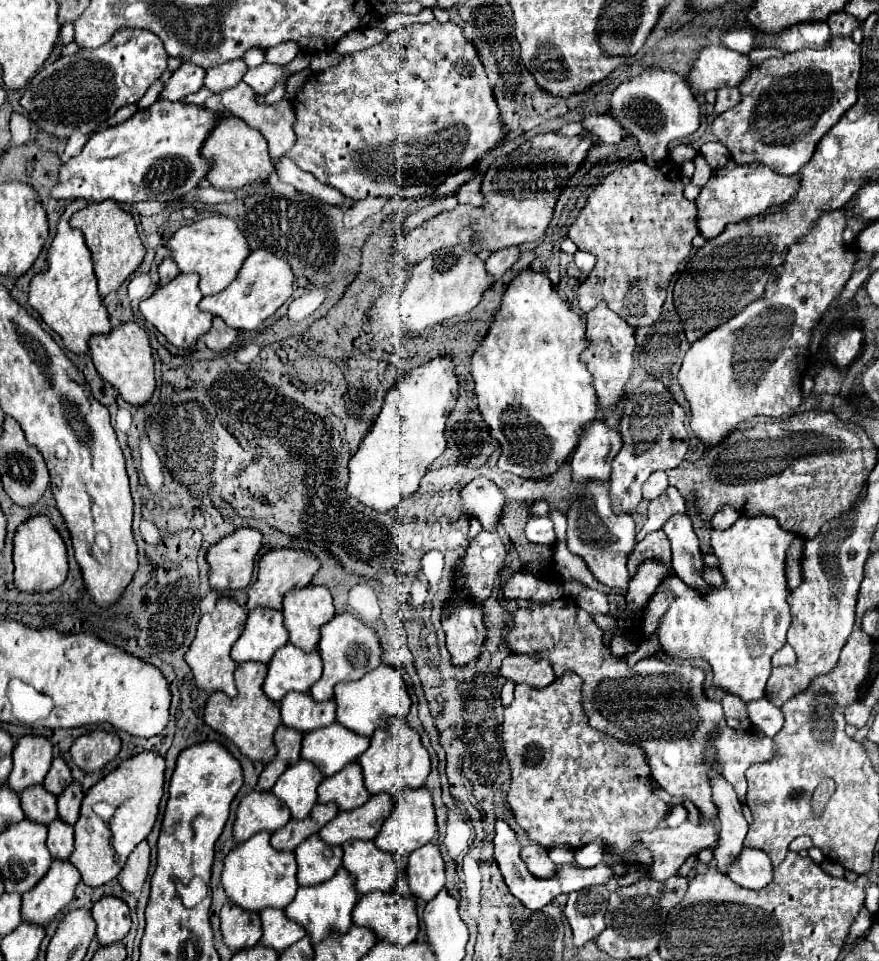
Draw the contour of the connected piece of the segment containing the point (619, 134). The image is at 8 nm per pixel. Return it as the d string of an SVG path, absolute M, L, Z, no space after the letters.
M592 115L592 117L586 117L582 123L584 123L584 129L602 143L616 145L626 137L620 123L616 123L616 119L610 115Z

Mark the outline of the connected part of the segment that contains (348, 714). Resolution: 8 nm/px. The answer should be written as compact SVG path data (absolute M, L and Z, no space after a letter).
M386 663L368 671L368 675L364 675L358 681L338 683L334 687L334 699L338 703L338 709L336 709L338 721L358 735L372 735L378 727L386 727L382 713L386 713L388 717L394 717L394 715L404 717L410 711L410 695L406 691L404 679L394 665L386 665Z

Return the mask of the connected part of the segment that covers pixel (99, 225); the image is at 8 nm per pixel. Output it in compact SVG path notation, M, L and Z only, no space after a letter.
M116 201L88 203L86 209L80 209L72 215L70 227L80 229L86 237L86 245L92 251L96 277L98 277L98 289L102 297L116 293L118 287L140 267L144 259L144 245L138 237L134 217L126 213Z

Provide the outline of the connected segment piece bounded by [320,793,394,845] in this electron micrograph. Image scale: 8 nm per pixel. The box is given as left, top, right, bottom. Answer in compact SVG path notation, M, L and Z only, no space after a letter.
M372 795L364 807L356 807L356 811L340 811L320 829L320 837L328 845L342 845L348 839L374 839L376 827L380 831L382 823L392 813L392 807L392 795Z

